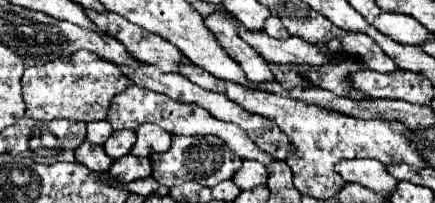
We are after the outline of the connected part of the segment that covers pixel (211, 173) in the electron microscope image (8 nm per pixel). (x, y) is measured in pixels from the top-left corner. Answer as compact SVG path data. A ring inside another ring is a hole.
M173 135L169 151L159 153L159 155L151 155L149 159L153 165L153 173L151 173L153 179L165 187L175 187L185 181L197 181L201 185L213 187L215 183L231 179L243 163L221 139L211 137L211 135L193 135L193 137Z

